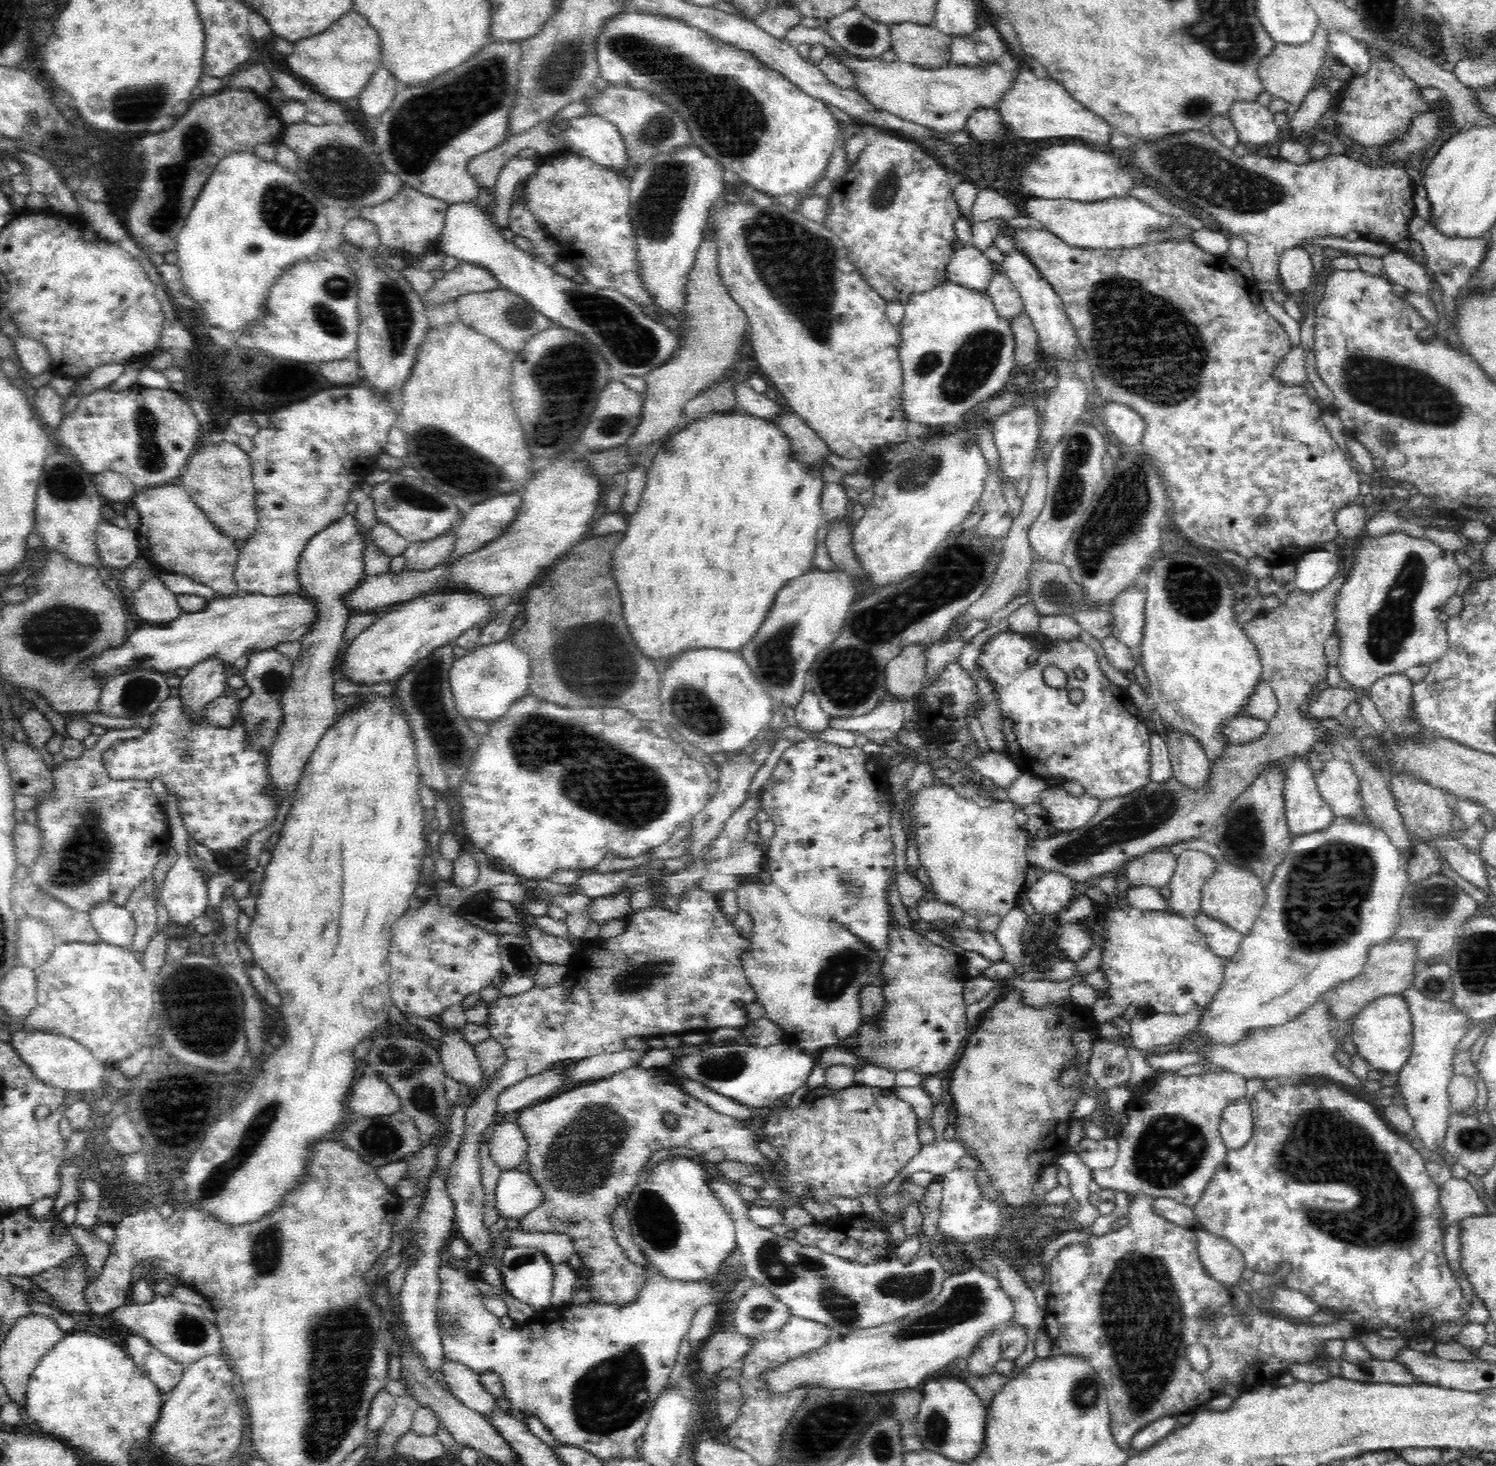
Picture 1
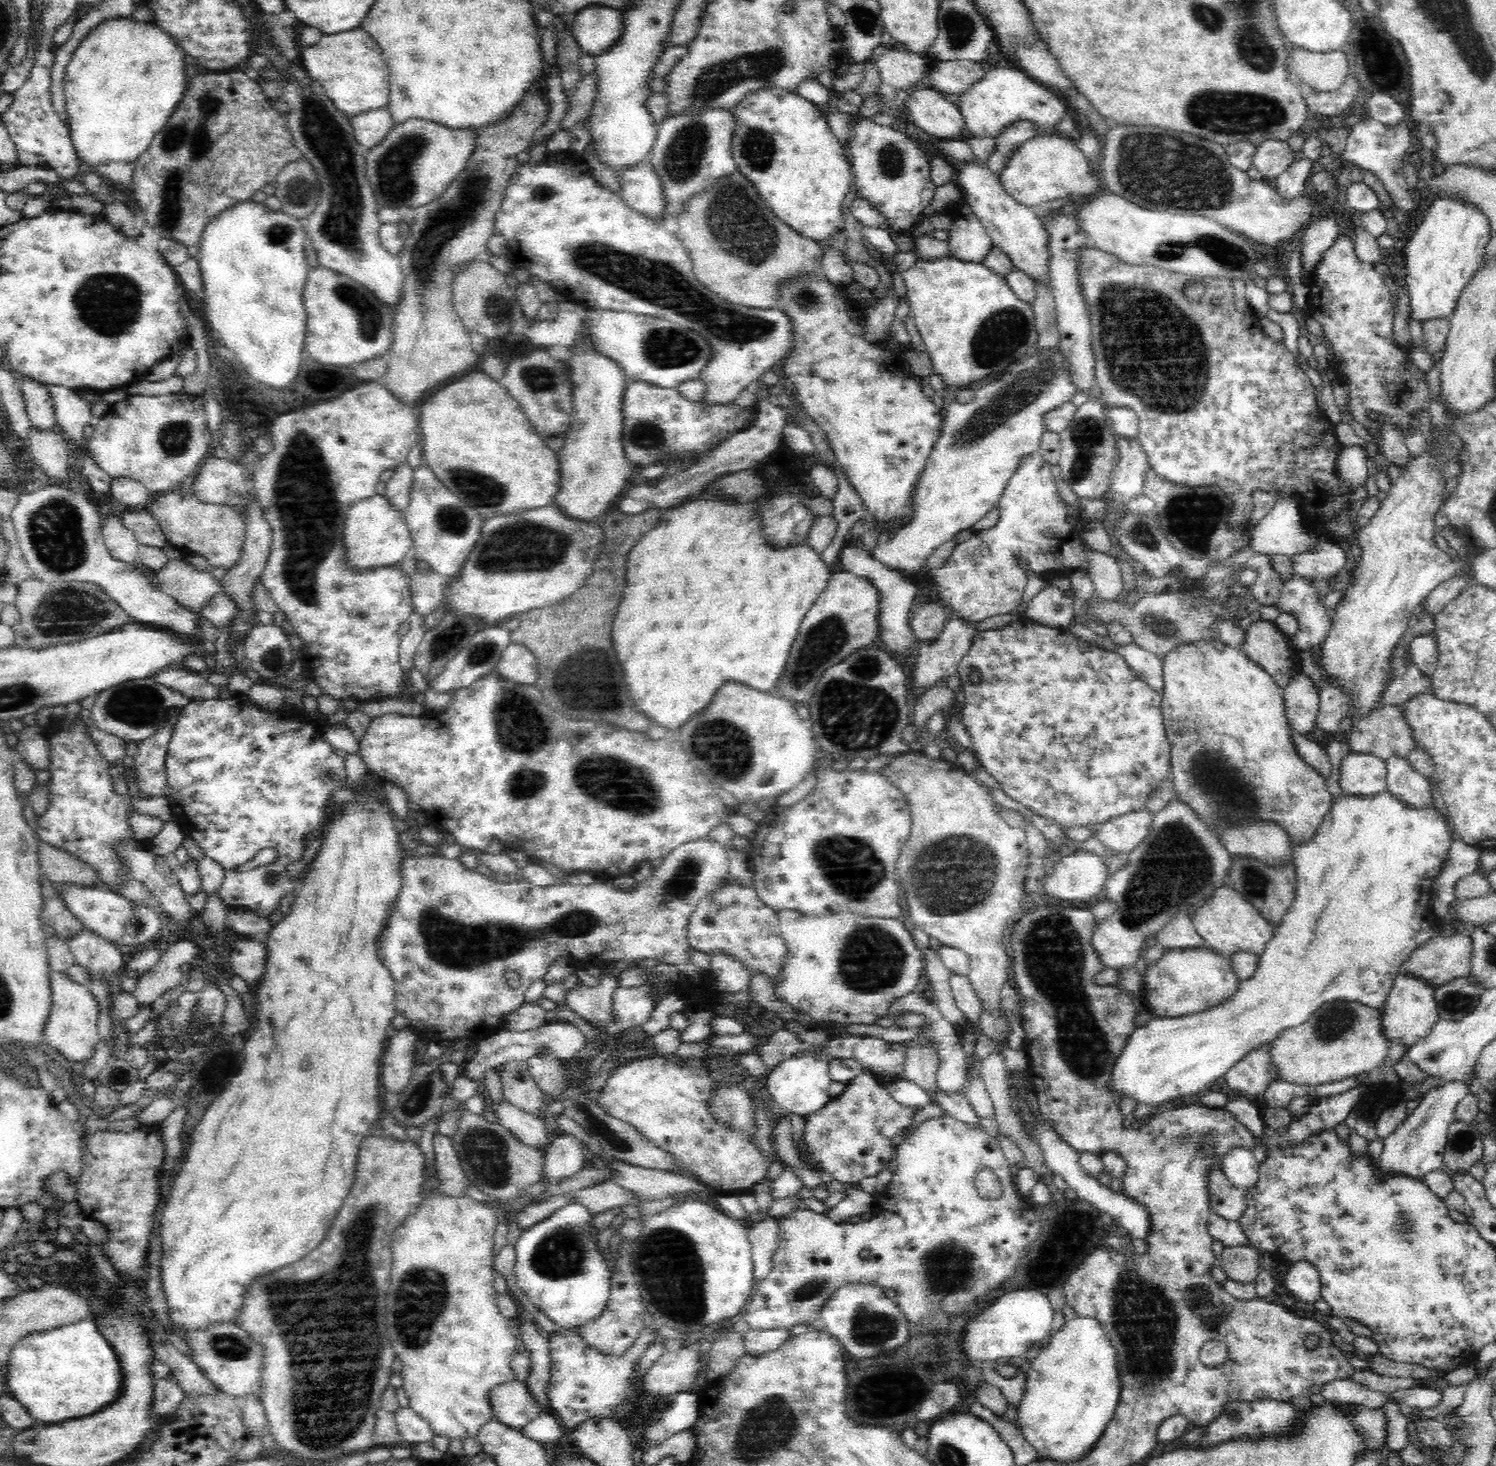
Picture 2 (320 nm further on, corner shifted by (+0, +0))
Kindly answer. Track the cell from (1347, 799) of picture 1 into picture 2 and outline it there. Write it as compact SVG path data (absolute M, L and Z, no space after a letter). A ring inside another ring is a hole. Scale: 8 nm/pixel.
M1351 752L1339 770L1342 794L1372 796L1388 788L1386 761L1376 755Z

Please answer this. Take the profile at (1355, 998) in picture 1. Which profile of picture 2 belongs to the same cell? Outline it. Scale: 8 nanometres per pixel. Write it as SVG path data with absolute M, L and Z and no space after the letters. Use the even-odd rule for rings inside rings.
M1454 934L1454 936L1436 936L1427 941L1425 946L1410 954L1410 958L1406 962L1402 962L1400 973L1410 973L1414 977L1420 977L1434 988L1444 986L1446 982L1454 980L1454 978L1468 978L1471 976L1472 970L1472 953L1473 941L1471 936L1464 934Z

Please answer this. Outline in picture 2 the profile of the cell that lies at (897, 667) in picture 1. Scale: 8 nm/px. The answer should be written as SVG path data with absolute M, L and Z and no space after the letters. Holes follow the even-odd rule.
M940 603L922 605L914 610L910 626L918 642L935 639L944 630L945 618L944 606Z

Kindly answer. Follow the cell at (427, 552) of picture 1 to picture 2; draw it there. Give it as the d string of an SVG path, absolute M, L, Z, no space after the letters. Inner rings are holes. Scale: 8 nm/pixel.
M432 569L429 573L410 574L410 592L412 595L413 610L422 619L440 606L444 594L446 594L446 583L448 579Z

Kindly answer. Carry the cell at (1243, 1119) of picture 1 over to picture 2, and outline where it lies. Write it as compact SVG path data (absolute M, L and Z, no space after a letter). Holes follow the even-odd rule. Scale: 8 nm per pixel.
M1239 1147L1232 1150L1221 1162L1226 1178L1243 1193L1256 1186L1259 1163L1252 1151Z

